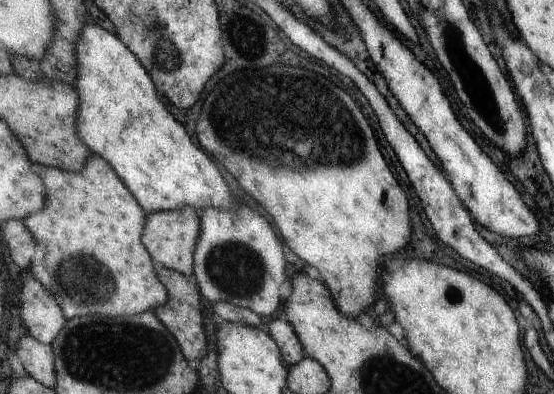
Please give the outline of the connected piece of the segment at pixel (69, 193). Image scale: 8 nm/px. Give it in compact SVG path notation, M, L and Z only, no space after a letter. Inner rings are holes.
M91 153L85 167L79 173L61 171L57 167L45 167L41 163L35 163L35 171L39 171L47 183L47 197L51 205L49 209L39 211L39 215L25 219L35 237L43 243L39 245L39 253L35 254L31 271L53 295L57 295L68 319L91 314L130 316L163 305L169 298L169 292L162 280L157 279L151 255L147 253L141 241L147 213L135 201L131 191L121 183L121 179L109 167L109 163L103 161L103 157Z

